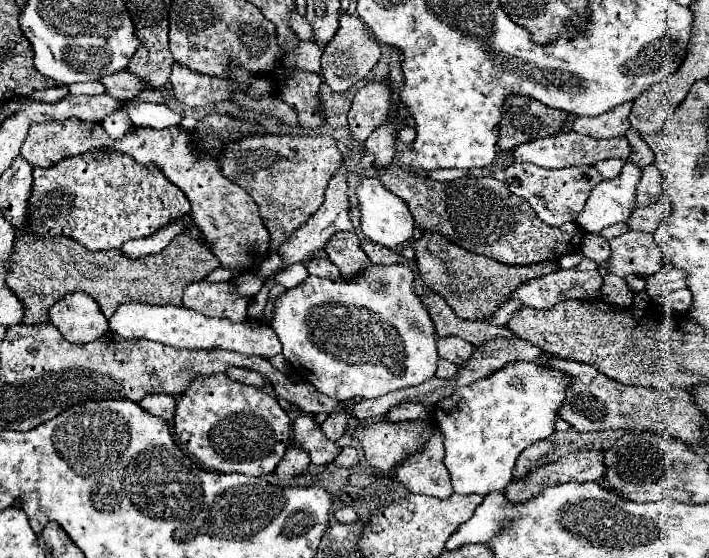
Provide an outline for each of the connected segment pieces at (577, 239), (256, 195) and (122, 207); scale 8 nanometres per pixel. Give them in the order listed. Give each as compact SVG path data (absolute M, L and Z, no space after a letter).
M391 163L391 167L379 167L377 177L395 195L405 199L419 229L437 231L471 253L485 255L507 265L531 265L541 261L559 261L567 253L581 251L583 229L575 221L561 227L545 225L523 197L513 195L507 183L495 177L471 175L441 183L397 163Z
M253 135L249 139L239 139L239 143L229 143L227 151L223 151L221 173L243 187L253 201L259 205L259 215L271 235L271 251L277 251L283 245L283 239L291 235L291 231L299 229L323 203L323 195L331 175L343 165L343 153L337 147L337 141L331 135Z
M91 149L47 169L35 167L29 209L25 233L67 235L91 251L119 249L125 241L147 237L169 221L191 217L187 197L159 167L135 163L131 155L111 149Z

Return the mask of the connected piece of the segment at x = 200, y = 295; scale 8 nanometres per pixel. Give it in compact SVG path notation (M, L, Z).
M197 281L191 283L183 293L183 305L197 313L209 317L223 317L231 321L245 321L247 319L247 305L249 299L229 295L227 283L207 283Z

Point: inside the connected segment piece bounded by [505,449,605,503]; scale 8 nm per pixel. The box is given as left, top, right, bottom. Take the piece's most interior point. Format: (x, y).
(588, 464)

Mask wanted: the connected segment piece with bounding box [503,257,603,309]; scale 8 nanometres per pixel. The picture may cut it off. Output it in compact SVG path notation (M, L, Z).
M583 259L577 267L573 269L559 269L555 273L549 273L545 277L539 279L529 279L527 283L519 285L515 291L511 291L511 295L507 295L507 299L503 303L509 301L521 301L527 307L535 307L535 309L547 309L553 307L555 303L561 301L569 301L569 299L593 299L599 295L603 285L603 279L597 273L597 265L591 259Z

